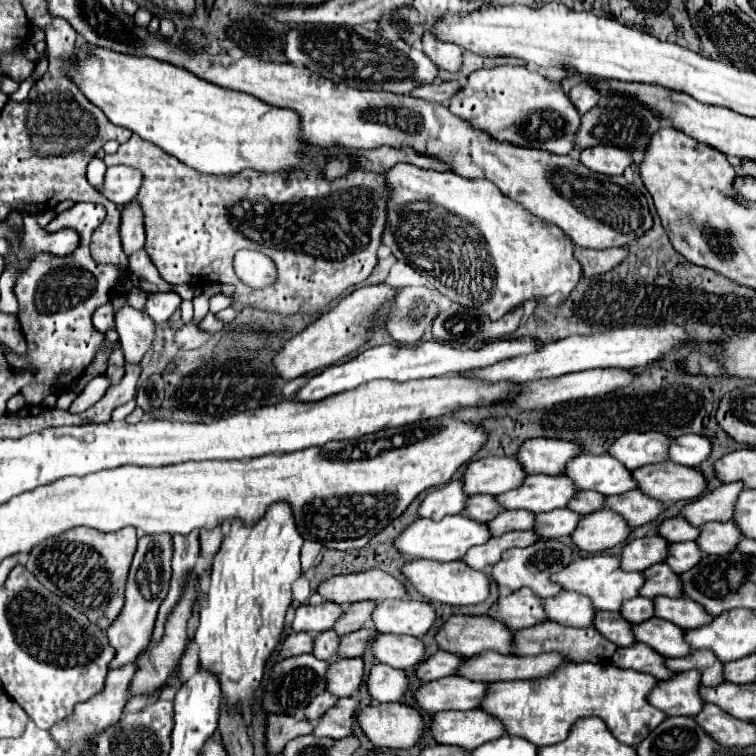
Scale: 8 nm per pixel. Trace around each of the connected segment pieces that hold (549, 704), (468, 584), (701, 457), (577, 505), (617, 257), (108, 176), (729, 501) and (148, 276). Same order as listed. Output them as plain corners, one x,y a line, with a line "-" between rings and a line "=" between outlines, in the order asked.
569,662
549,678
493,682
481,708
499,718
509,734
521,736
537,746
563,742
569,736
571,726
587,716
599,716
619,742
637,746
667,718
665,712
657,710
647,700
657,684
659,680
647,674
615,668
611,662
=
411,560
403,566
403,574
413,582
413,586
427,600
433,600
433,602
443,602
443,604
451,604
451,606
469,606
469,604
485,602
491,594
489,576
485,572
467,568
467,564
463,564
463,560
447,562
447,564
439,564
435,560
=
687,434
671,442
669,460
683,466
699,466
711,456
711,452
713,452
713,444
709,438
699,434
=
583,490
583,492
577,492
577,496
569,502
567,508
573,508
575,512
585,516
585,514
601,510
603,508
603,500
605,500
605,496
599,496
599,492
=
573,248
575,258
579,260
583,274
585,276
597,276
597,274
605,274
607,270
611,270
613,266
617,266
627,252
623,248
607,248
607,250
587,250
587,248
=
111,166
105,172
105,184
103,184
103,196
117,206
125,206
131,202
137,192
139,184
143,182
143,176
137,168
127,166
=
739,482
721,484
713,492
699,496
699,500
689,502
681,514
693,526
703,526
707,522
729,522
735,514
735,500
743,490
745,490
745,484
739,484
=
141,248
135,252
135,256
129,256
129,272
135,286
147,292
171,292
173,286
159,278
157,268
153,266
151,258
147,256
147,250

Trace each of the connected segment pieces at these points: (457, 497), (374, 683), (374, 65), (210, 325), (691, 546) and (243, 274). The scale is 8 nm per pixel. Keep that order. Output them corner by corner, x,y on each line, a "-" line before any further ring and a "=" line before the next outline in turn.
451,480
439,490
427,494
419,506
419,516
441,520
445,514
461,514
467,506
467,494
463,492
463,480
=
375,664
369,672
367,688
379,702
401,702
409,690
409,678
403,670
395,670
387,664
=
299,24
283,32
283,52
293,64
303,64
313,72
323,72
323,78
335,84
347,84
361,90
409,94
421,84
437,78
435,64
419,50
407,46
403,40
387,40
379,32
363,26
325,26
321,34
319,24
=
207,314
205,318
203,318
203,322
199,324
199,328
201,330
205,330
205,332
209,332
209,334
215,334
215,332
221,332
223,330
223,326
225,326
225,322
223,320
219,320
215,314
=
677,542
677,544
671,544
667,564
675,572
683,574
683,572
687,572
687,568
693,568
695,564
699,564
701,554
703,552
695,542
=
239,250
235,254
235,272
247,286
253,288
263,288
275,280
275,264
253,250

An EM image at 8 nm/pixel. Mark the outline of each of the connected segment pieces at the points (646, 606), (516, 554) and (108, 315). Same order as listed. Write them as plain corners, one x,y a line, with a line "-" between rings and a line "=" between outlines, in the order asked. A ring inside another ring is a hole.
637,596
637,598
631,598
623,604
623,610
621,610
621,616
625,620
629,620
631,624
641,624
649,618
655,616
655,608
653,608
653,600
651,598
643,598
643,596
=
539,540
527,548
509,548
507,552
503,552
503,560
493,566
491,576
499,582
499,586
505,586
509,590
519,590
529,586
537,596
551,598
563,590
559,588
559,584
553,584
551,574
561,572
573,560
575,560
573,544
565,544
559,540
=
105,304
101,308
95,310
93,314
93,322
95,322
95,328
99,332
107,332
113,328
113,310
111,310
111,304

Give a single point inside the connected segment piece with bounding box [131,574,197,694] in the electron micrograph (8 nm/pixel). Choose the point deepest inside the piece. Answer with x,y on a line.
157,664

